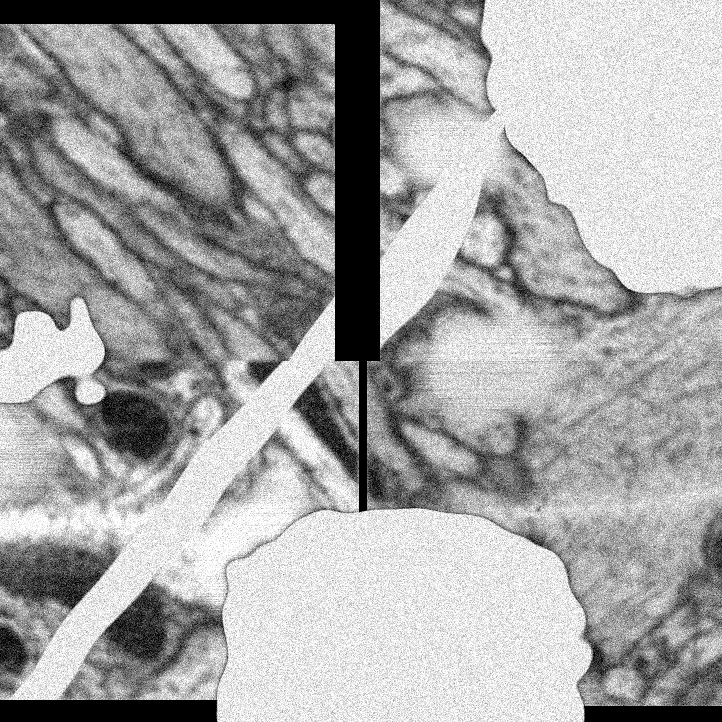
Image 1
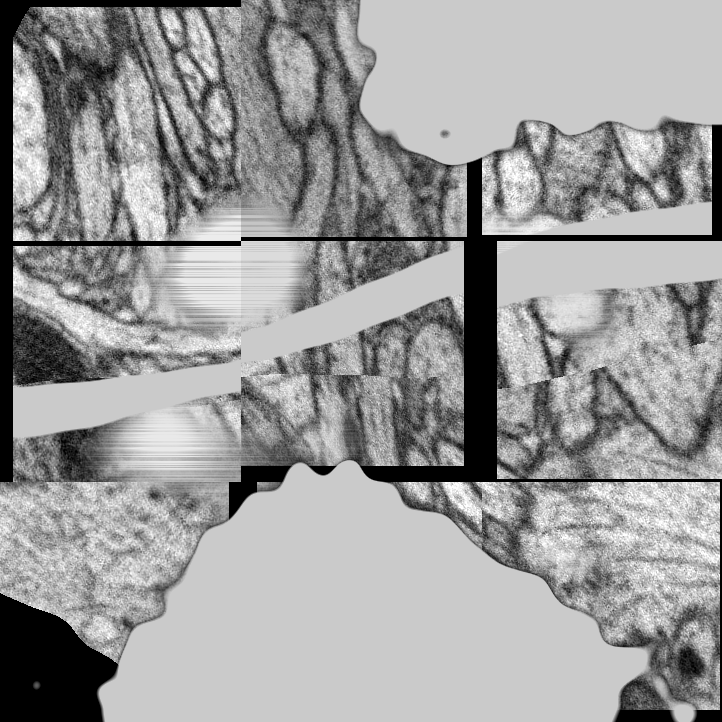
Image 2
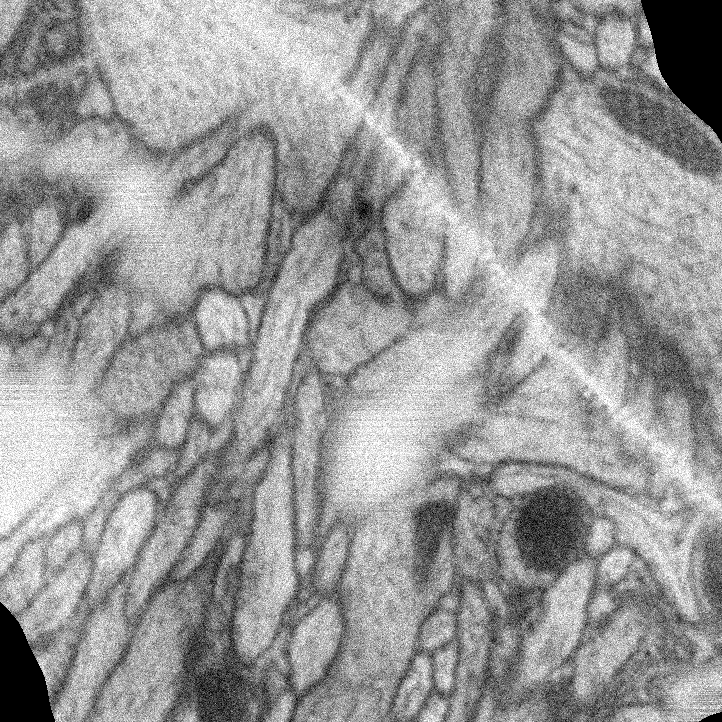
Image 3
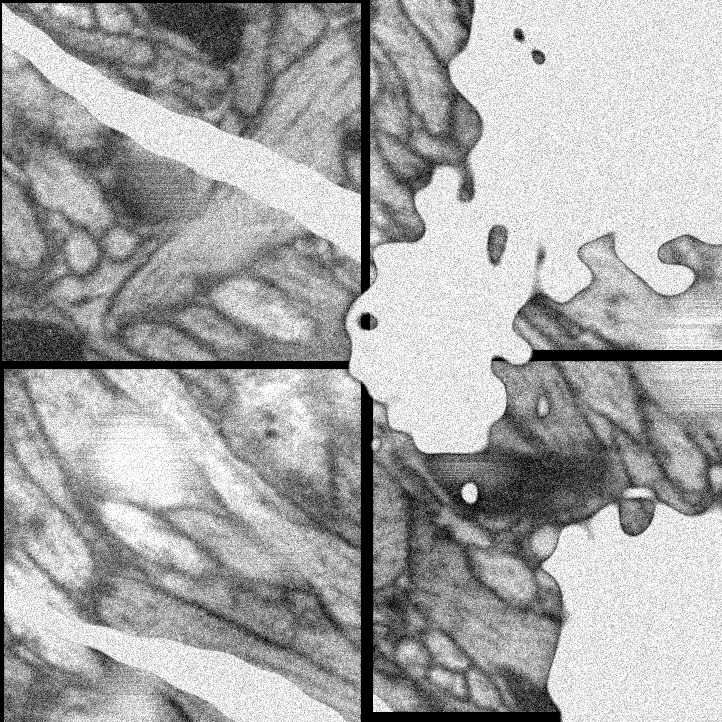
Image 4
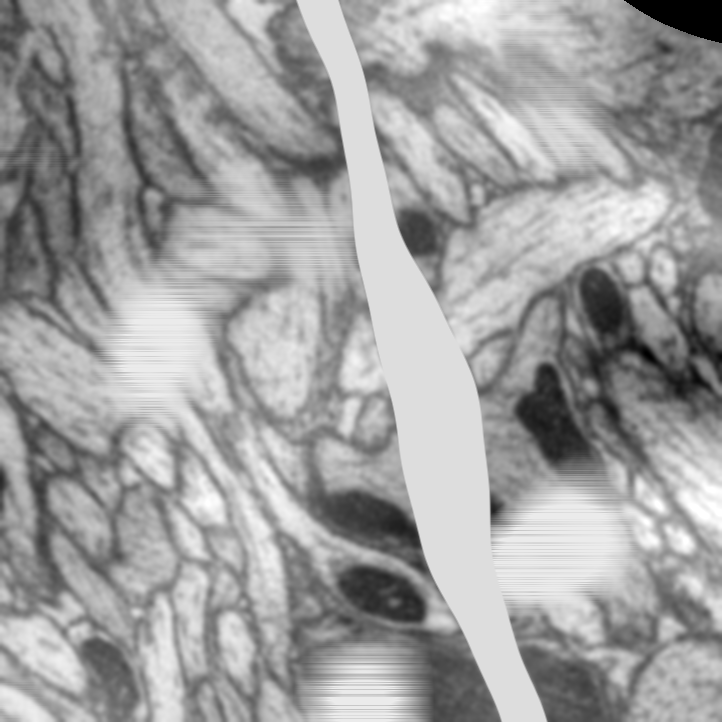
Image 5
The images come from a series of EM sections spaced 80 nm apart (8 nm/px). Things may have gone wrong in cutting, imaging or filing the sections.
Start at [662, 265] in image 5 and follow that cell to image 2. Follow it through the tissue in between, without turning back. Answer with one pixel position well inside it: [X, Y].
[141, 292]

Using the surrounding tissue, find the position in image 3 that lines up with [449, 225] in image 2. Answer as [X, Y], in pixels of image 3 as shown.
[278, 406]

